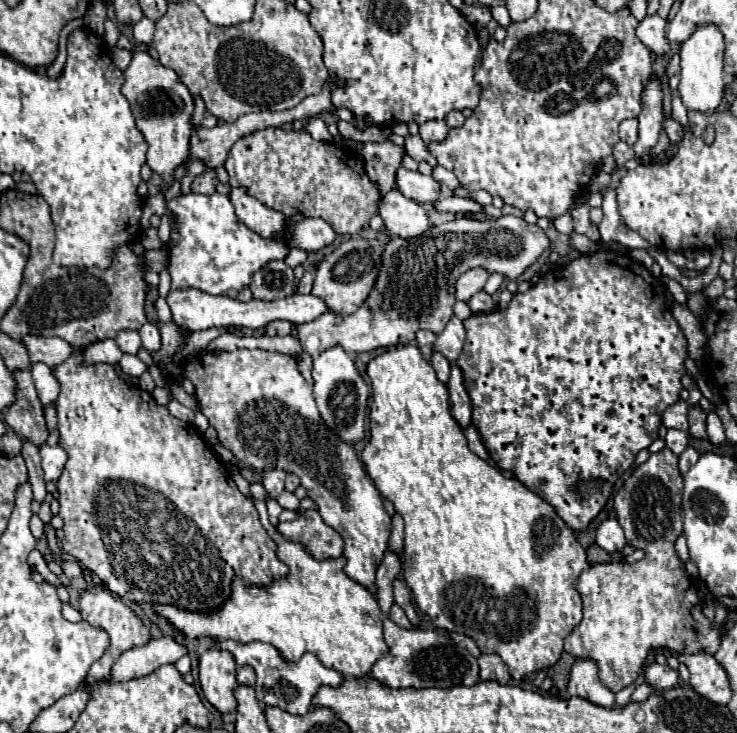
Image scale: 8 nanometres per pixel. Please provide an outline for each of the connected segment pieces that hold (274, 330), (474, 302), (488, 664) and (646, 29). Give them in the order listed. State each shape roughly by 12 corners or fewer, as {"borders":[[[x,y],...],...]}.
{"borders":[[[276,320],[266,326],[268,336],[288,336],[292,324]],[[484,290],[468,300],[472,314],[496,310],[496,302]],[[480,654],[480,680],[510,682],[500,656]],[[646,16],[636,36],[658,56],[668,52],[666,20]]]}

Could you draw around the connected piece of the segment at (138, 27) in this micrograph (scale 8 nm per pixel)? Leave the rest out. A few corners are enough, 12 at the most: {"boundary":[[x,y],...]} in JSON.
{"boundary":[[142,18],[132,26],[136,42],[150,44],[154,22]]}

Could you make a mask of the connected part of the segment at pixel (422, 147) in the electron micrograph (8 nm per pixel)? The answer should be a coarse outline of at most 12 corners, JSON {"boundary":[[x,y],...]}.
{"boundary":[[420,135],[406,138],[406,154],[416,162],[426,160],[436,166],[436,158],[428,152]]}

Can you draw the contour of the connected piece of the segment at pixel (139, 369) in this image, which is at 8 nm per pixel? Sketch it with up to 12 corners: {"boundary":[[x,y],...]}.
{"boundary":[[124,354],[120,368],[124,374],[142,376],[146,370],[138,356]]}

